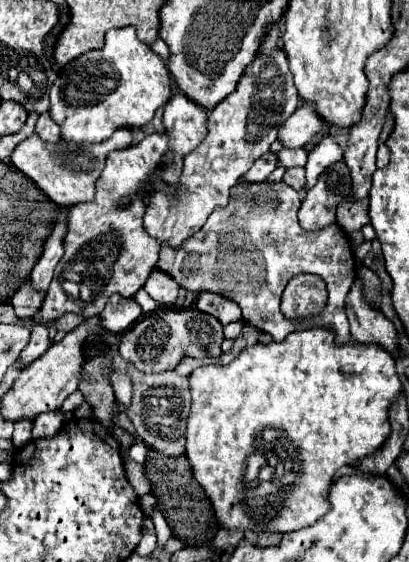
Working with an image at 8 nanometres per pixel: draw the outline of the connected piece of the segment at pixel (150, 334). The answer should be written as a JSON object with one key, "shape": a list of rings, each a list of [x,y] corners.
{"shape":[[[156,309],[150,315],[140,317],[120,339],[120,355],[130,361],[138,371],[144,373],[160,373],[174,369],[184,357],[218,357],[220,343],[224,341],[222,325],[212,315],[204,315],[202,311],[184,309]]]}

